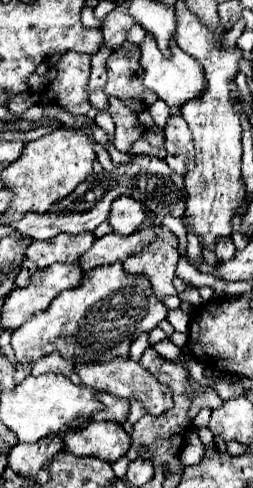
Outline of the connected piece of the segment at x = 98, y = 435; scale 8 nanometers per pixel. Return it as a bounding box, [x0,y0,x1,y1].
[64,422,130,464]

